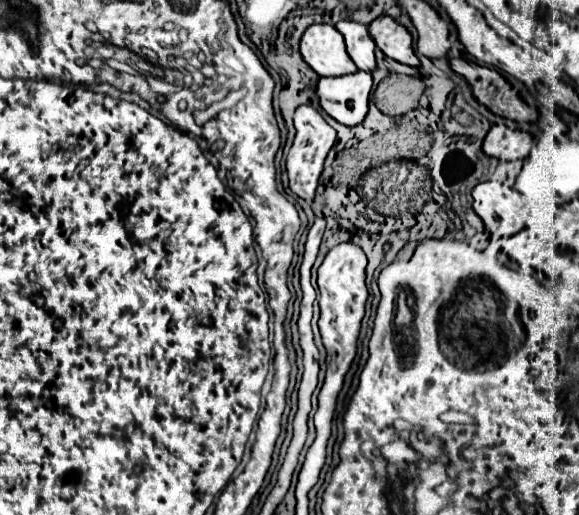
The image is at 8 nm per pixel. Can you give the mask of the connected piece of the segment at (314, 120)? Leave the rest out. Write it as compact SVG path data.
M307 104L297 106L293 120L295 120L297 136L295 136L295 142L293 142L293 146L291 146L289 154L287 154L289 188L291 188L299 198L311 202L313 196L315 196L315 188L317 188L319 174L323 172L325 156L327 156L327 152L331 150L331 146L335 144L335 130L323 120L323 116L321 116L313 106L307 106Z

